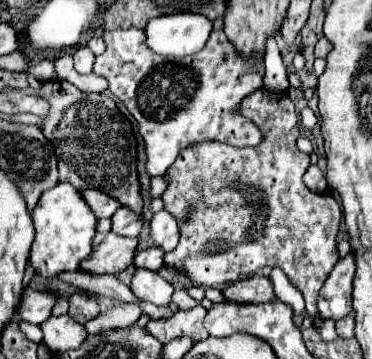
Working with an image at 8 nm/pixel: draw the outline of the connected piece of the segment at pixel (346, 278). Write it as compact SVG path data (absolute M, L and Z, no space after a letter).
M346 255L336 263L318 295L318 313L322 319L342 319L352 311L354 269L356 265L352 255Z

